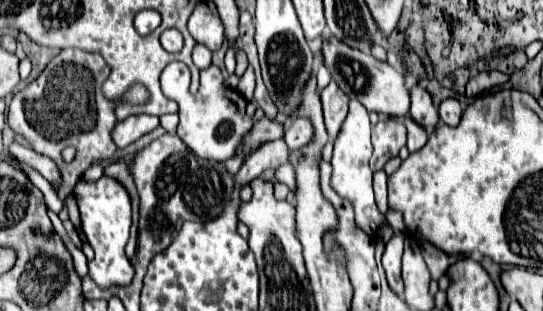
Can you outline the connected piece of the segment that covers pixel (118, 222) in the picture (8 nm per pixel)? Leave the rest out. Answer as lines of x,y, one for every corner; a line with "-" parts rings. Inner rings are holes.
101,177
93,183
79,181
73,193
79,197
81,225
89,245
95,251
95,259
89,263
89,277
101,289
109,289
113,285
119,285
119,287
129,285
133,281
135,269
125,255
125,245
129,239
129,227
131,227
131,201
125,187
111,177

